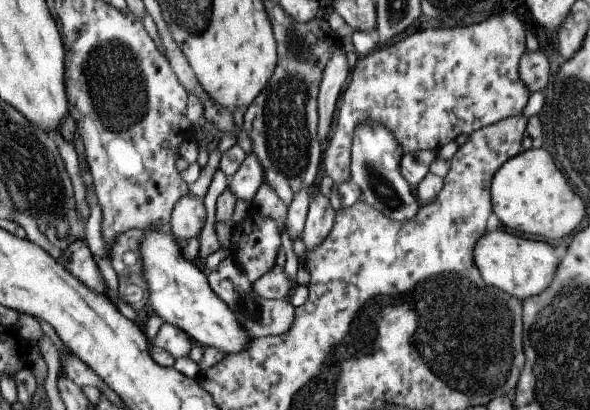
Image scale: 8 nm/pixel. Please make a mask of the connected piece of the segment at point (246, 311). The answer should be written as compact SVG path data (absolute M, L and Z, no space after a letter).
M229 254L206 276L209 288L227 305L246 330L249 338L285 334L294 321L295 308L286 299L261 298L251 286L251 281L239 270Z

